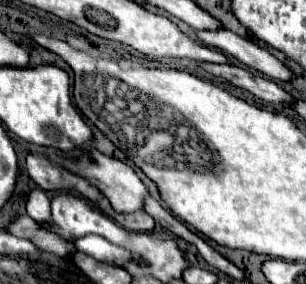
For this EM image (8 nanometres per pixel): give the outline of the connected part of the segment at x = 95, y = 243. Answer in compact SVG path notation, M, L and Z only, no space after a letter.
M91 234L80 238L74 245L77 251L90 255L101 263L109 263L117 267L123 267L123 261L131 257L129 253L125 253L125 249L119 249L117 245L109 243L107 239L98 235Z

